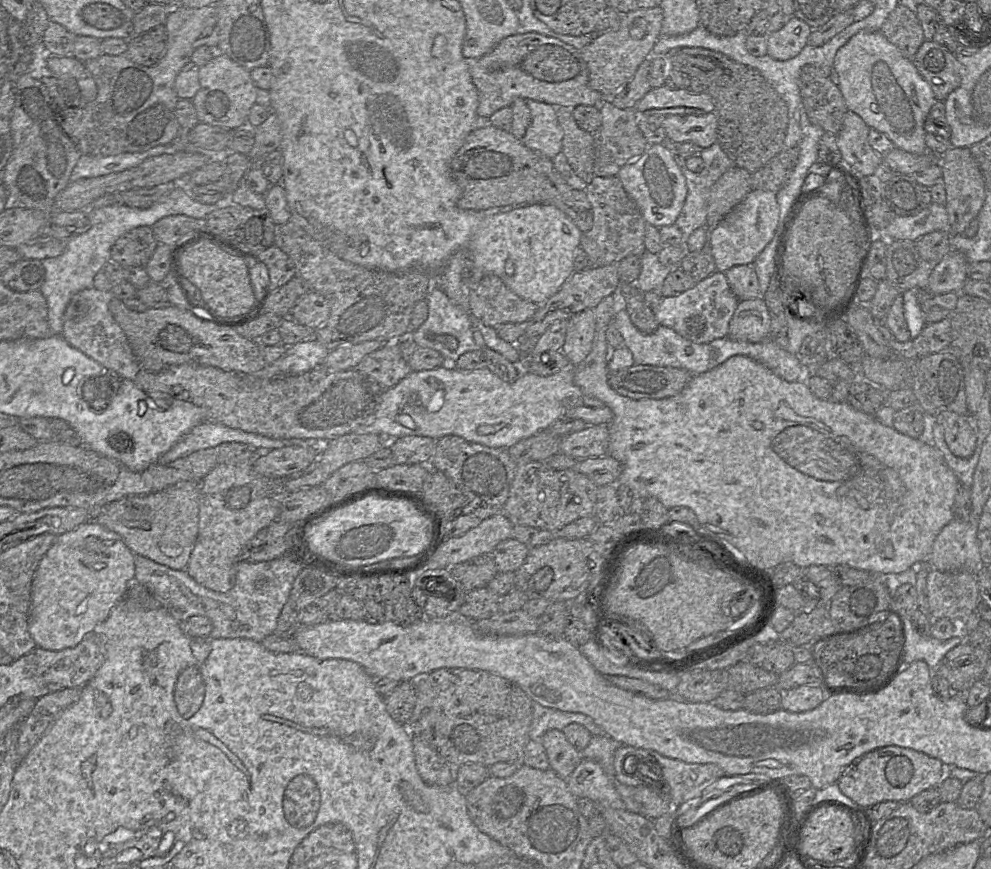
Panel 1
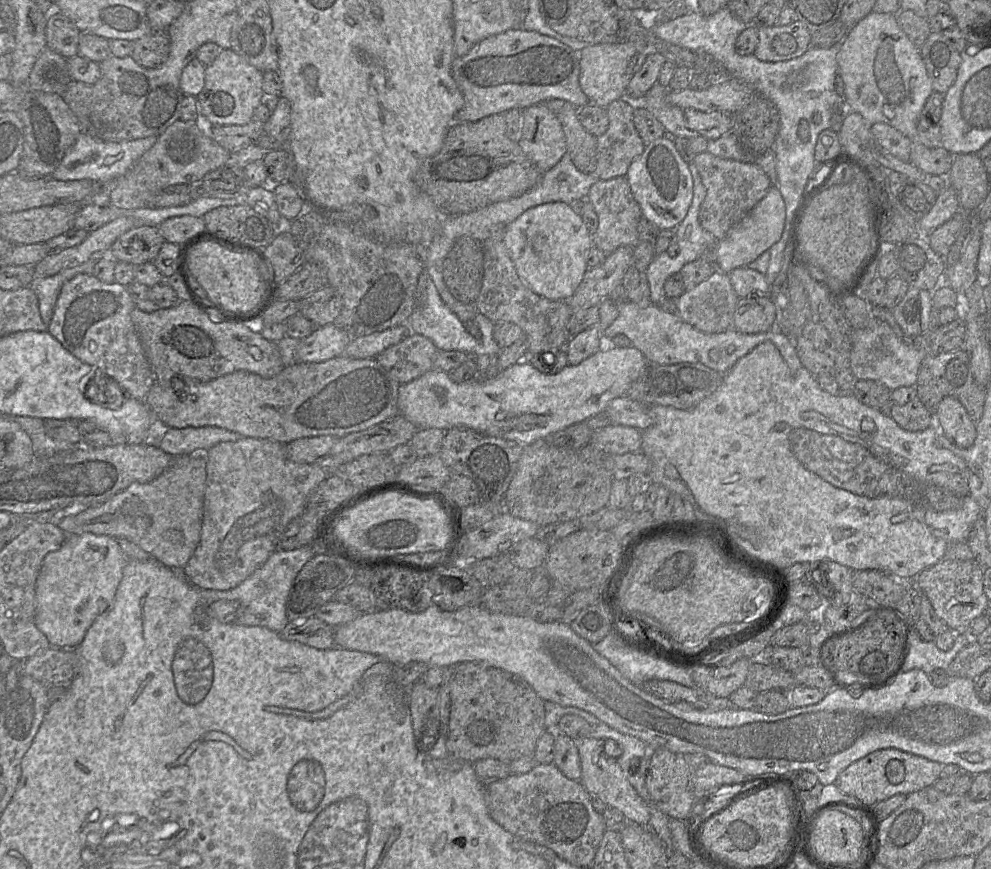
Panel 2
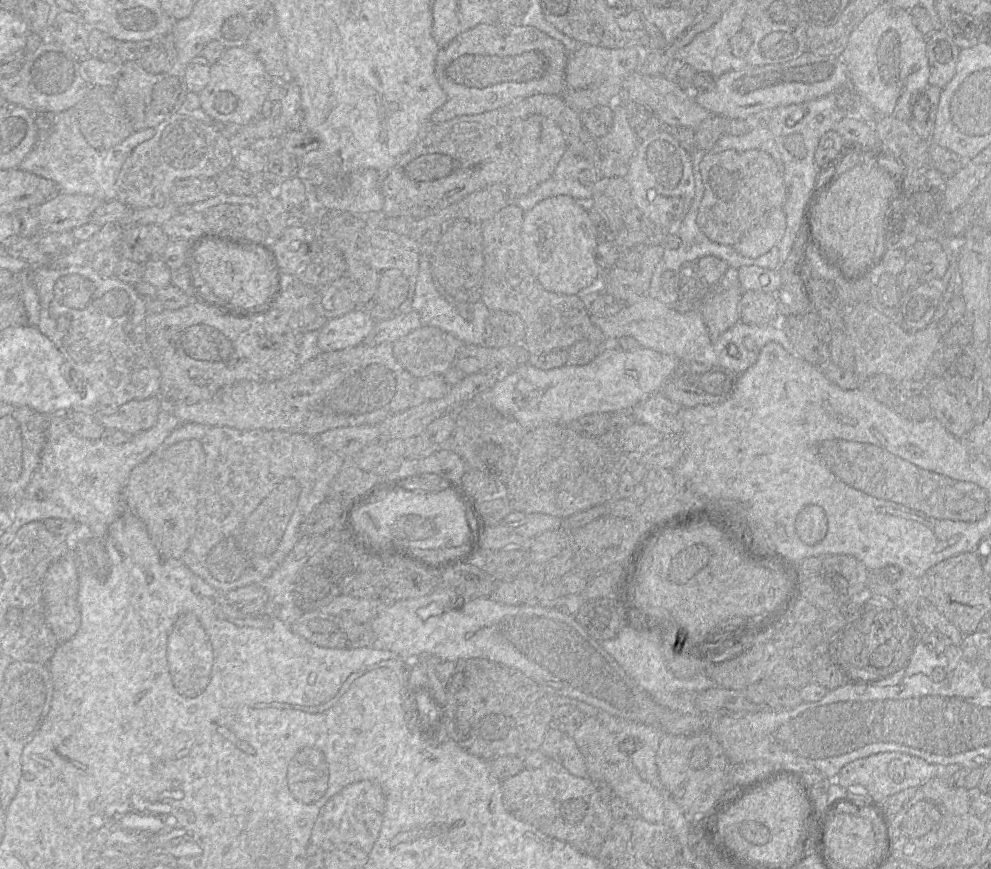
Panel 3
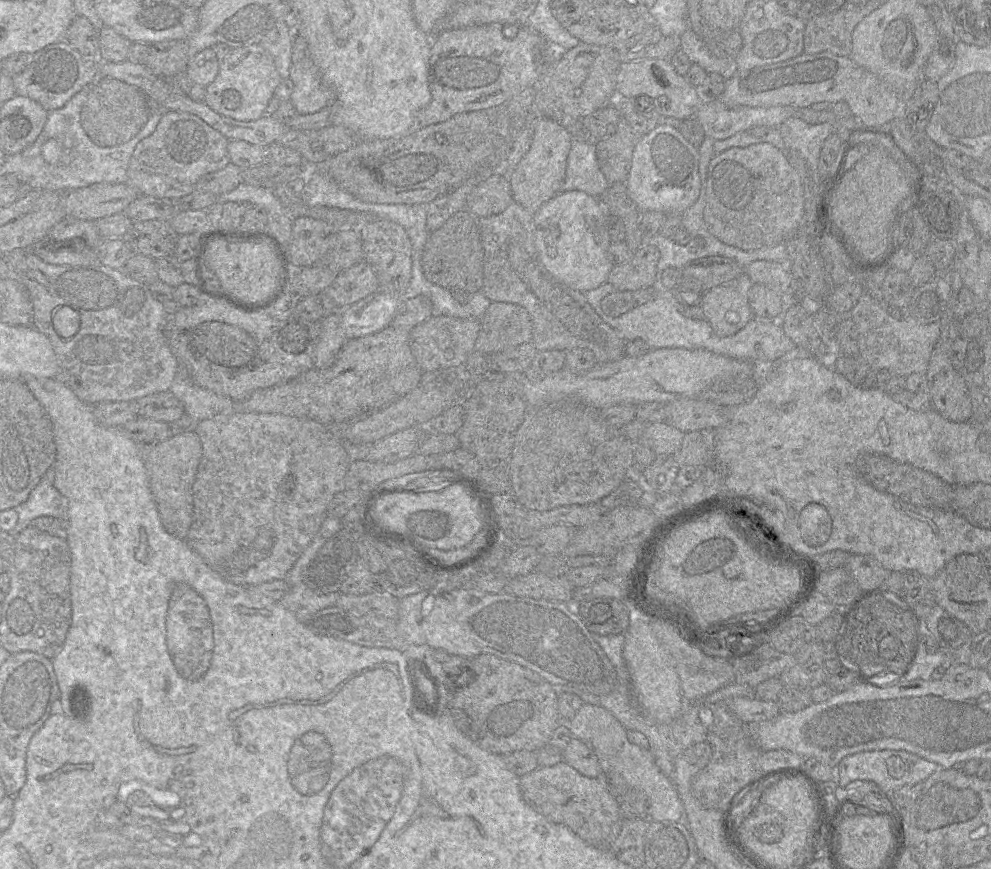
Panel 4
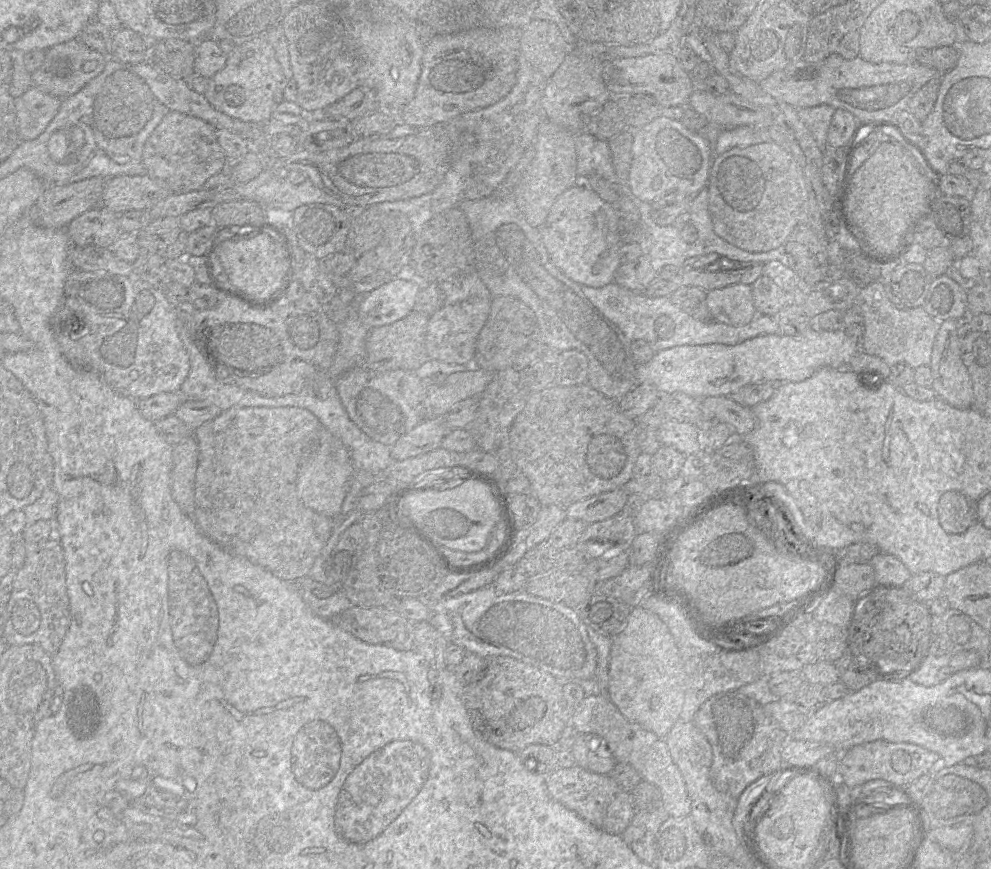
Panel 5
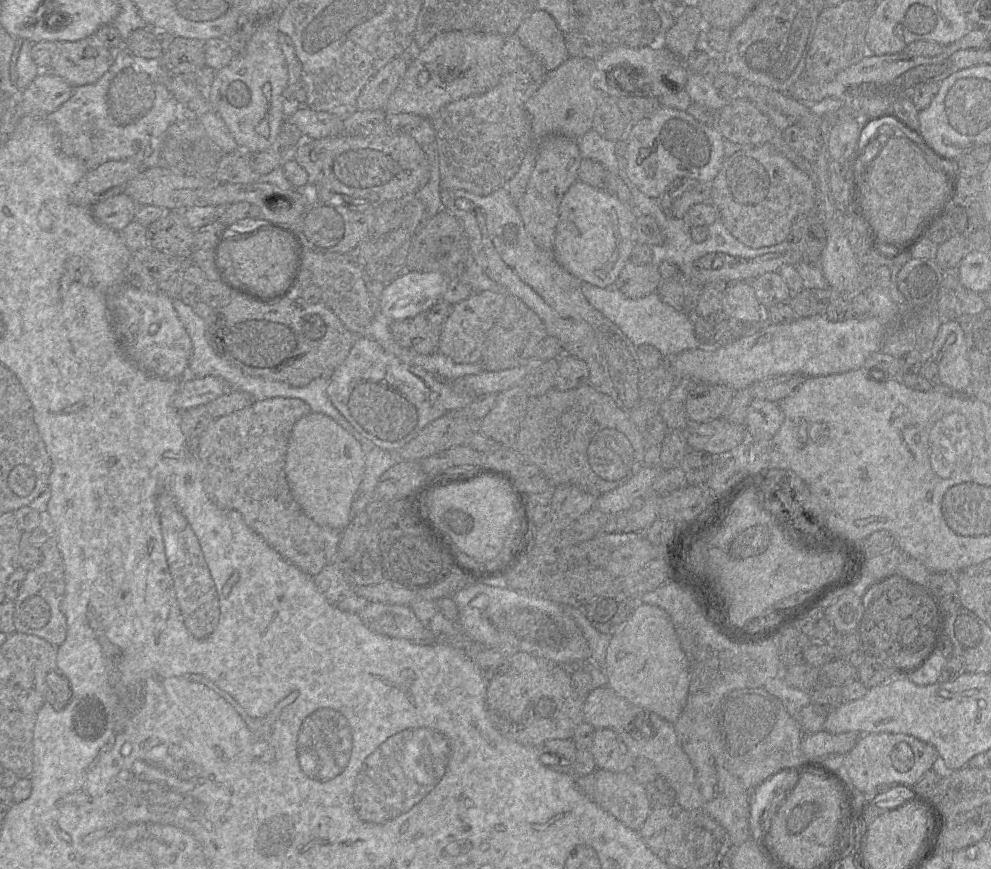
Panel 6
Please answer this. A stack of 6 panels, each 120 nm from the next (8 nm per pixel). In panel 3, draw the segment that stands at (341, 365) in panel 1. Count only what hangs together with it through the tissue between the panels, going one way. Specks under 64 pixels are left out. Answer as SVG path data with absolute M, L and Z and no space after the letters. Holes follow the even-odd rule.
M411 310L394 318L376 322L361 344L376 346L385 342L394 343L421 326L420 315L415 310Z

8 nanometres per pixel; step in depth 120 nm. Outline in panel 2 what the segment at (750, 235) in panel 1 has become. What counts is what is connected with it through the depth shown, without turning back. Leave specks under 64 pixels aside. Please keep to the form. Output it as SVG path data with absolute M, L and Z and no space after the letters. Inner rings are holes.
M771 186L766 195L735 224L727 235L714 247L714 266L729 274L738 267L745 267L775 244L782 235L785 223L785 203L776 186Z

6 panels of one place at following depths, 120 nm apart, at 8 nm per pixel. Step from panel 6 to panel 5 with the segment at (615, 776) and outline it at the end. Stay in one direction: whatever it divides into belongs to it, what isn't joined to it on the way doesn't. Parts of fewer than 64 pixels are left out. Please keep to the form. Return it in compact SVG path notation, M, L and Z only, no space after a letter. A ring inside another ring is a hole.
M578 765L558 768L546 777L546 785L554 800L609 834L621 835L636 814L629 792L607 774L594 773Z

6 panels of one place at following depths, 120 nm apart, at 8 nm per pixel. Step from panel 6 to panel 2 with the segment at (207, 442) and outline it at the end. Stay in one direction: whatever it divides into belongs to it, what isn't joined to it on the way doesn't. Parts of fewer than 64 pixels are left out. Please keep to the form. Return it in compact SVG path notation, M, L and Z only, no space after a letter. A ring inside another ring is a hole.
M243 438L235 442L222 442L205 453L206 457L206 482L203 502L203 517L200 539L187 564L182 568L183 576L194 586L200 589L226 591L238 586L248 578L257 568L263 565L269 556L277 549L277 542L287 525L299 517L306 509L307 499L316 487L325 480L329 474L318 463L302 464L288 459L286 444L258 438Z

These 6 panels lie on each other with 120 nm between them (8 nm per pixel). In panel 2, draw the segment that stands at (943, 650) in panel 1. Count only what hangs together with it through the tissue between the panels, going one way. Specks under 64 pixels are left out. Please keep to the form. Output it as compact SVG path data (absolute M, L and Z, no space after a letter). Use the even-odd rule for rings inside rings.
M908 622L906 629L908 630L908 642L902 672L921 669L930 674L936 669L946 670L958 652L974 641L969 631L967 633L956 633L952 648L948 651L942 651L937 648L934 641L922 640L914 626L909 626Z

